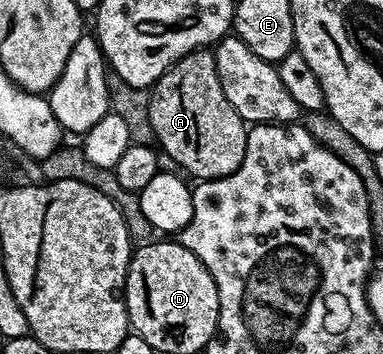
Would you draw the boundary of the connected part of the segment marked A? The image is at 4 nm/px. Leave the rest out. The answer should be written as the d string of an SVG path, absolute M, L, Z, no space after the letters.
M198 48L194 51L190 51L184 57L178 59L177 62L170 66L168 70L158 78L157 82L155 82L150 89L149 119L150 125L153 128L155 142L161 145L159 145L161 152L172 156L187 176L192 175L195 178L193 180L206 182L208 180L218 180L220 177L230 176L244 161L244 155L247 152L247 133L249 128L240 115L232 108L232 105L229 104L228 97L225 96L224 89L221 88L219 73L216 70L215 55L213 50L209 48Z

